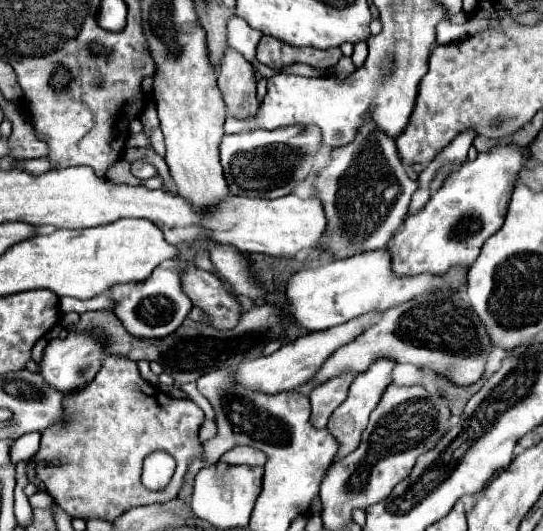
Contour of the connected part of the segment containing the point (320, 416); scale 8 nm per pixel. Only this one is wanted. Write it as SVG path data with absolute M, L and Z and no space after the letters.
M348 373L346 377L332 377L330 381L320 383L312 389L310 423L316 429L324 429L332 411L348 397L348 387L350 387L350 381L354 381L354 377L356 377L356 373Z

